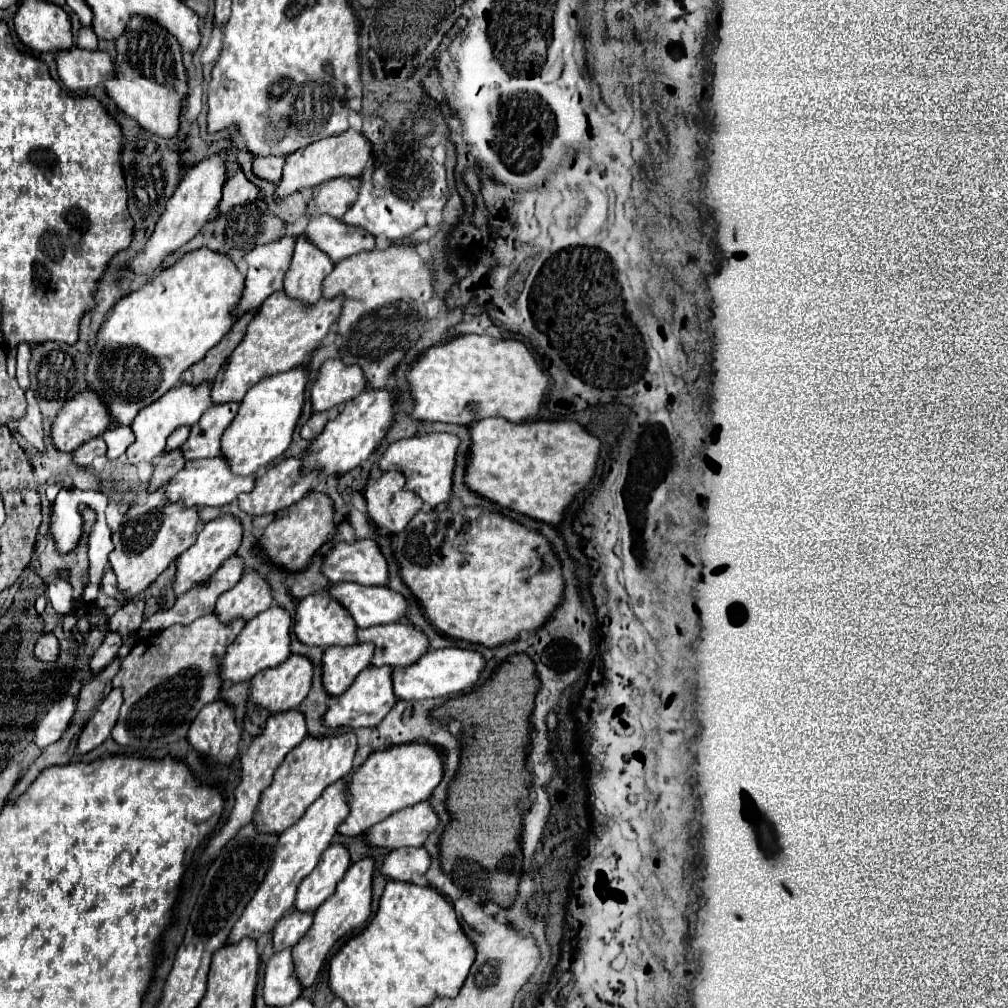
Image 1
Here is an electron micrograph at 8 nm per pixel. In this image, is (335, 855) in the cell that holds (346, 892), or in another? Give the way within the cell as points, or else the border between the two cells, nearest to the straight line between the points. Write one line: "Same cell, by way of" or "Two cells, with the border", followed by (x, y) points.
Two cells, with the border (313, 913), (316, 908), (319, 908), (334, 894), (338, 882), (342, 880), (351, 864)

